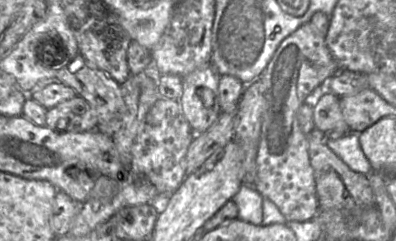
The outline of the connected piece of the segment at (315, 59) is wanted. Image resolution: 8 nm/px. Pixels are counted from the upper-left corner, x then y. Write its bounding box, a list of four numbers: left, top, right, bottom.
[254,22,338,221]

